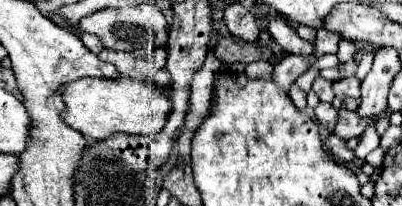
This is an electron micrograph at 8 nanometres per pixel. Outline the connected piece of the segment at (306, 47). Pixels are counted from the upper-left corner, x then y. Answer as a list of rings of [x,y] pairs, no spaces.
[[[272,21],[272,37],[276,37],[276,43],[292,55],[312,55],[314,51],[312,43],[298,37],[290,21],[288,25],[284,25],[284,21]]]

